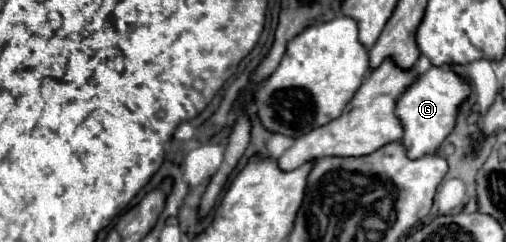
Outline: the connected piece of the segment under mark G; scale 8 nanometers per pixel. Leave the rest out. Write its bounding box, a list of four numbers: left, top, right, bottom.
[396,66,472,158]

